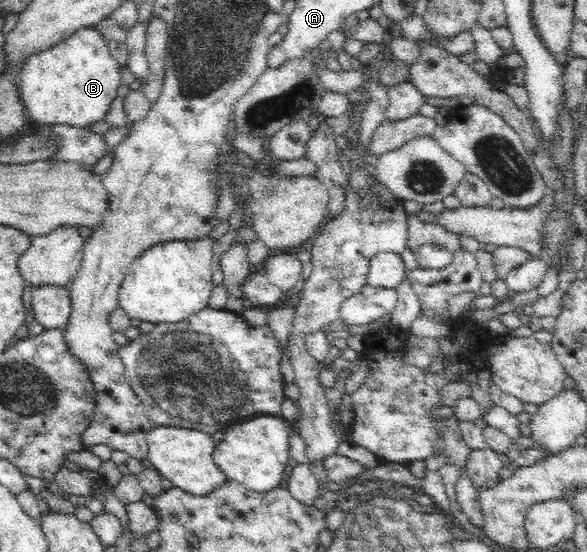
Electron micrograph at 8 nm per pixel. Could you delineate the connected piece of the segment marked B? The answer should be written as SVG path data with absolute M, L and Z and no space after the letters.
M92 27L82 28L60 44L28 56L25 68L20 72L17 81L20 98L30 123L68 124L74 128L90 129L96 122L102 122L110 110L110 104L116 98L118 88L122 85L120 68L121 66L111 57L103 36Z

